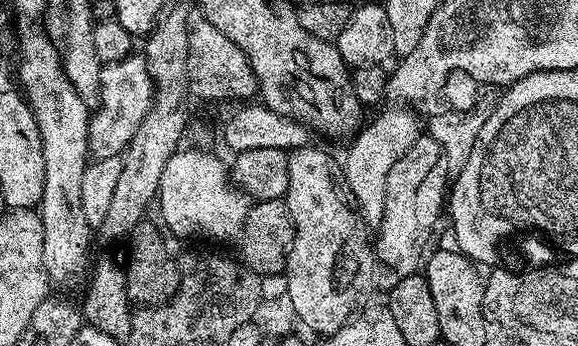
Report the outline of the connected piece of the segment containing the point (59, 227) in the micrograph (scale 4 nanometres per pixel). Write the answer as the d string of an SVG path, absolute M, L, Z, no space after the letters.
M41 28L38 29L26 29L22 33L22 42L18 45L22 62L18 65L18 73L44 143L44 195L40 206L44 227L44 267L51 282L58 283L80 276L86 269L86 256L90 253L92 226L88 219L84 219L80 186L90 157L88 131L92 109L80 99L76 87L72 87L68 75L62 70L55 42Z

